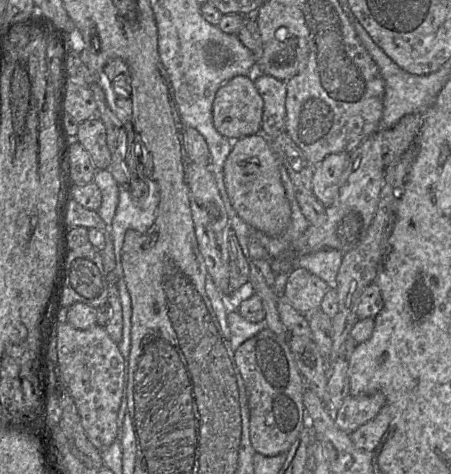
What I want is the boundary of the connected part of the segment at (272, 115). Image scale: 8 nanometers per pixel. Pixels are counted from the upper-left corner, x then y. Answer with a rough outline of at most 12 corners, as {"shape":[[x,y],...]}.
{"shape":[[255,74],[263,99],[261,133],[285,131],[286,81]]}

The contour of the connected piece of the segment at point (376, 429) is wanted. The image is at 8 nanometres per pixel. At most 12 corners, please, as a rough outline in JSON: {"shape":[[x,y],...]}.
{"shape":[[385,404],[373,419],[348,434],[358,449],[373,453],[391,419]]}

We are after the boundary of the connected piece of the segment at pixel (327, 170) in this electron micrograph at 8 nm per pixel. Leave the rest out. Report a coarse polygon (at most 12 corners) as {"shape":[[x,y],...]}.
{"shape":[[332,153],[313,168],[312,192],[336,202],[350,153]]}

